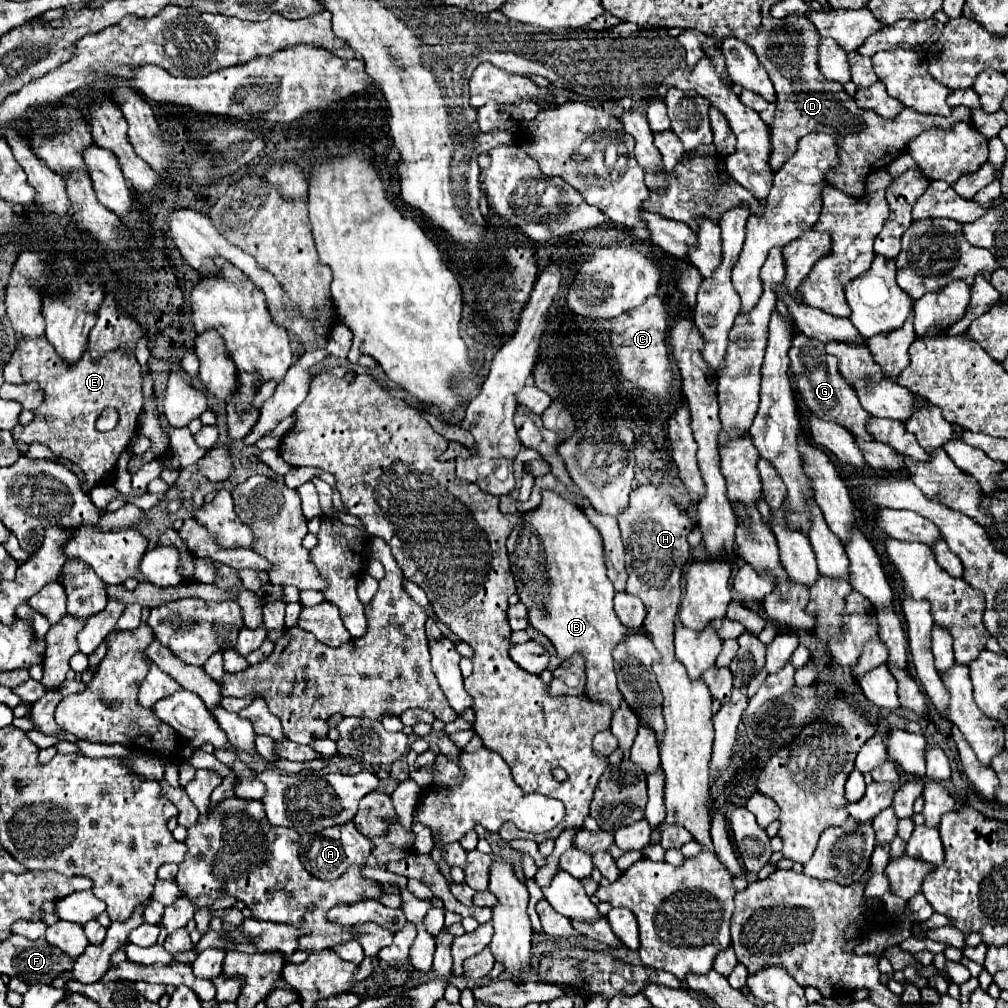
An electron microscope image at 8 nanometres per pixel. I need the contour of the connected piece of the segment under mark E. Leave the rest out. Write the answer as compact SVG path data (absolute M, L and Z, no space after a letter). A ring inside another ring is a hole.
M45 336L37 338L37 340L21 340L17 342L17 348L9 360L9 364L5 366L5 382L39 382L39 386L45 390L45 400L37 410L37 416L31 424L27 426L15 426L13 428L13 438L25 444L31 442L41 442L47 444L51 448L51 452L57 458L65 458L73 464L77 464L87 480L83 482L83 490L91 492L91 488L95 488L101 482L111 482L113 480L113 472L115 472L115 462L119 458L119 454L129 446L129 440L133 436L133 432L137 430L137 416L143 410L143 390L141 390L141 366L137 362L135 356L129 356L127 352L109 352L109 356L103 356L101 360L93 360L89 356L89 350L85 352L85 356L81 360L77 360L77 364L65 364L65 360L61 360L55 352L55 348L45 340ZM113 406L119 412L119 424L111 430L111 432L97 432L95 430L95 420L99 418L99 414L107 408Z

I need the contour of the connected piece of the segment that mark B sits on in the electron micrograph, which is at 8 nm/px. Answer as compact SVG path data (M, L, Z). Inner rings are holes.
M545 490L541 504L523 514L517 526L513 528L507 540L507 552L511 570L517 580L517 594L521 602L529 610L529 624L533 624L541 634L545 634L551 644L555 646L561 660L571 658L575 652L585 656L585 670L587 670L587 686L585 696L595 702L609 702L613 710L619 708L621 692L617 688L615 670L613 670L613 648L627 636L627 628L619 622L613 610L613 584L607 578L607 568L603 560L603 542L601 534L593 524L587 520L583 510L569 502L567 498Z

